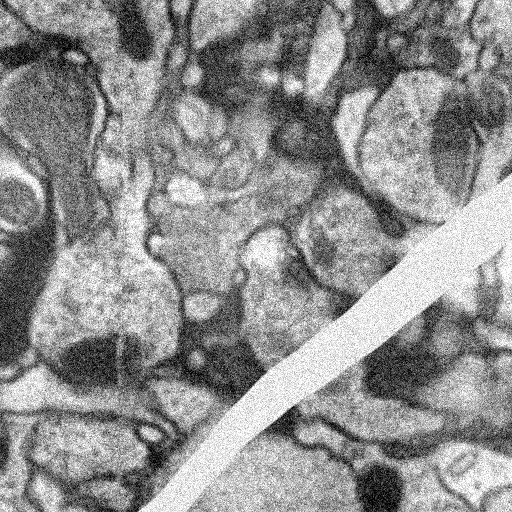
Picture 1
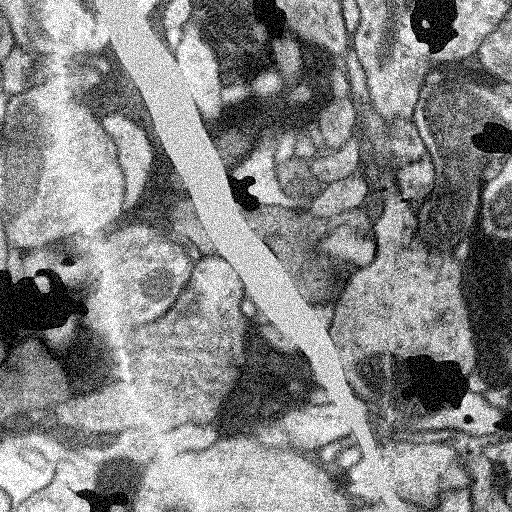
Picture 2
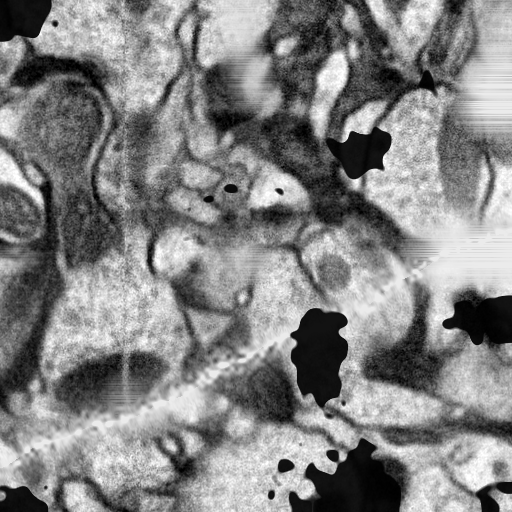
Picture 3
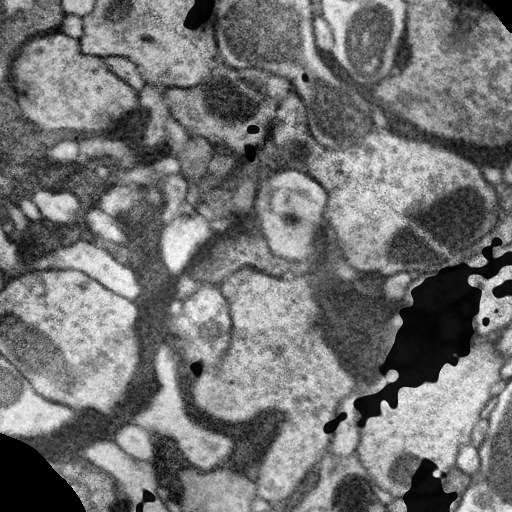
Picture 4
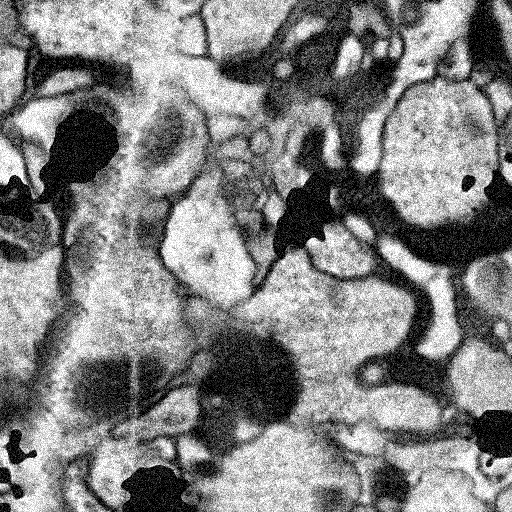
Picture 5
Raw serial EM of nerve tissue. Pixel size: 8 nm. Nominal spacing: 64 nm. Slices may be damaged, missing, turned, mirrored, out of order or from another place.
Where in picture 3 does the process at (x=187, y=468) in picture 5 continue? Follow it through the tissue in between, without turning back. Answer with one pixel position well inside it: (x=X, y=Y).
(x=194, y=443)

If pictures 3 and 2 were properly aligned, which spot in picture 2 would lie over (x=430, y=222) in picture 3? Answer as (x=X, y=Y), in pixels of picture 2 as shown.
(x=50, y=220)

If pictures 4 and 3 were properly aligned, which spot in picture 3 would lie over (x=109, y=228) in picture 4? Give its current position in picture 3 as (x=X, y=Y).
(x=319, y=129)

